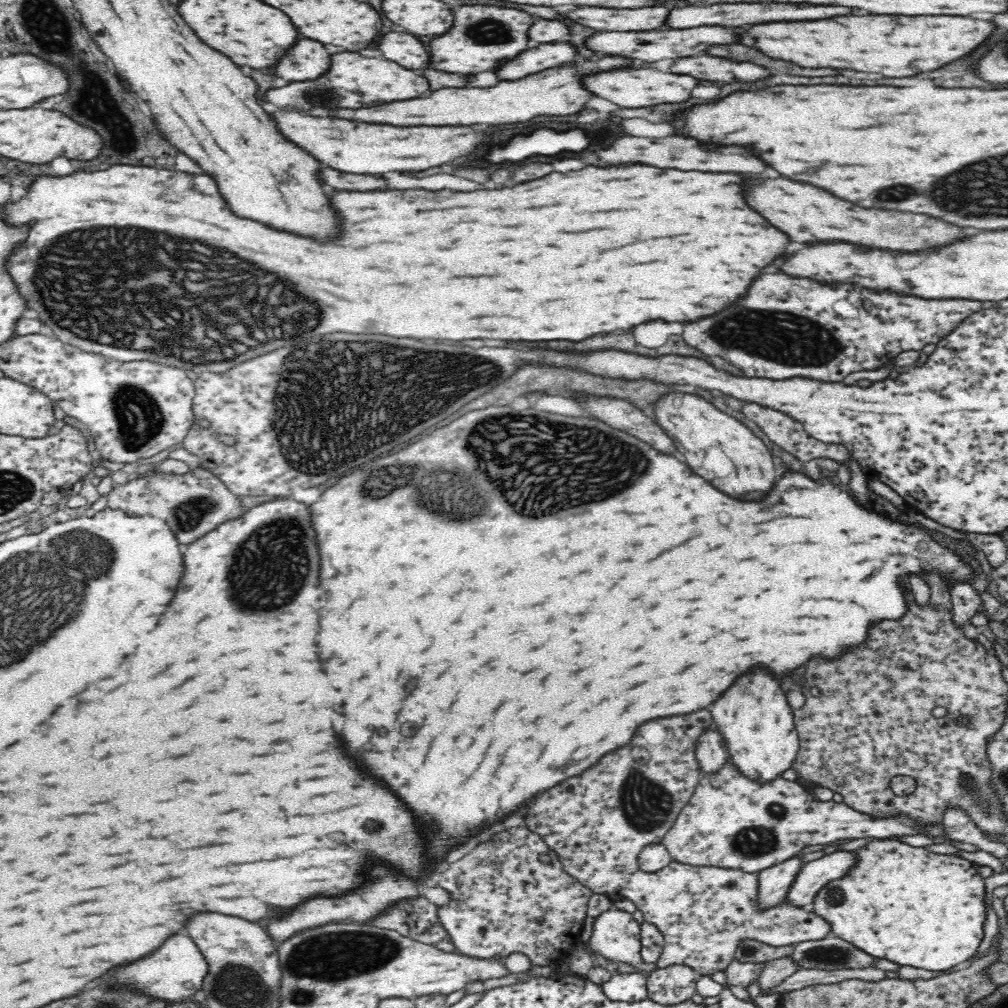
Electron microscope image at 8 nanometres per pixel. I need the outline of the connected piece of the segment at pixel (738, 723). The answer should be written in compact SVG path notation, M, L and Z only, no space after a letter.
M758 666L756 670L736 678L724 696L712 702L708 710L726 742L730 762L744 776L758 782L772 782L796 760L796 754L800 752L800 734L794 724L794 710L786 700L780 680L766 668Z

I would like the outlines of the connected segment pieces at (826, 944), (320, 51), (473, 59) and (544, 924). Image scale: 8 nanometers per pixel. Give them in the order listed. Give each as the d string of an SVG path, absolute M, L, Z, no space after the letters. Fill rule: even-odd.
M828 934L822 940L802 942L796 944L792 954L802 968L816 968L816 970L842 970L842 968L870 968L874 960L864 954L860 948L852 946L846 940L834 938Z
M298 40L276 66L266 68L268 74L274 74L284 80L308 80L324 74L328 68L328 52L320 42Z
M462 6L454 14L452 28L430 40L428 56L430 66L434 70L450 72L450 74L476 74L484 70L492 70L498 64L514 58L518 52L526 48L526 30L530 26L528 14L512 8L496 8L496 6Z
M510 826L508 830L502 830L478 844L472 848L472 852L464 854L462 860L450 864L440 874L438 884L452 894L450 906L438 908L438 916L460 954L490 960L496 954L506 958L512 952L522 952L532 960L532 966L548 968L564 956L570 956L570 950L582 942L580 932L586 920L586 904L594 894L572 874L568 874L554 850L546 846L544 838L536 832L530 832L526 826ZM542 854L548 856L548 862L540 860Z

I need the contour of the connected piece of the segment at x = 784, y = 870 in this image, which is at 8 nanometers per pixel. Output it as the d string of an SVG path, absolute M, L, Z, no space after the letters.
M790 858L778 866L772 866L768 870L758 872L758 894L756 904L760 910L768 910L774 906L784 904L788 890L792 888L794 878L800 874L802 864L798 858Z

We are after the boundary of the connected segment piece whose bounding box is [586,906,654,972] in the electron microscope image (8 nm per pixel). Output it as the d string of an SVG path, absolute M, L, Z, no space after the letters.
M612 906L610 910L604 910L600 916L596 916L592 940L586 948L588 954L594 950L606 958L628 962L640 970L654 972L654 964L646 964L640 958L640 924L626 910Z

